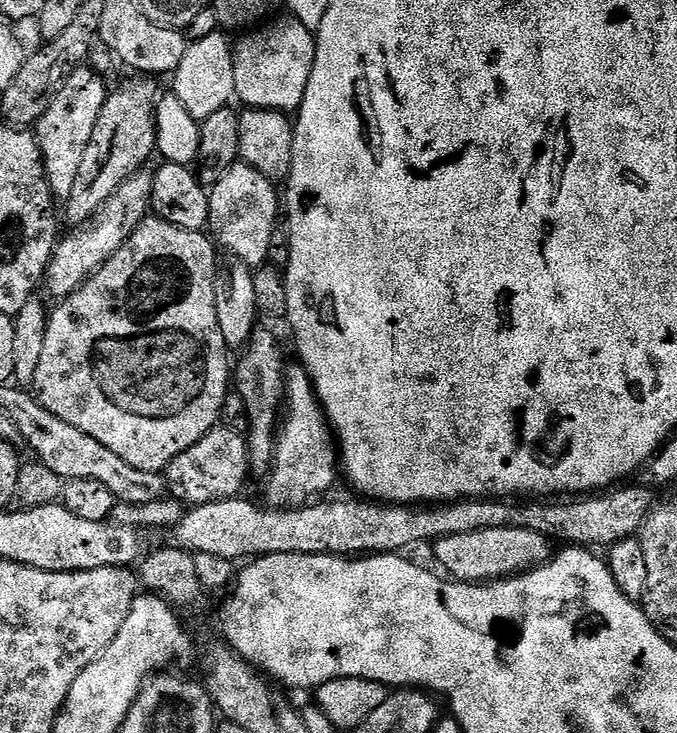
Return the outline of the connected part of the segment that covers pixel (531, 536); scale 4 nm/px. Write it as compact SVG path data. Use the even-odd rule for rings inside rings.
M506 528L500 530L474 530L470 534L444 536L435 541L436 560L445 568L453 581L465 584L483 584L494 580L507 580L521 572L540 568L550 558L549 537L534 534L534 530Z

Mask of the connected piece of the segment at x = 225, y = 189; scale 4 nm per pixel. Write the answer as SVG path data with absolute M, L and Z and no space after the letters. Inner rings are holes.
M237 162L234 166L230 166L230 170L226 170L224 177L218 178L218 182L208 194L210 214L208 215L207 231L210 233L211 239L227 255L236 256L253 270L267 265L270 260L268 255L272 252L272 235L276 232L276 219L279 216L281 219L282 216L282 196L281 193L280 196L276 193L276 188L277 185L270 178L266 178L266 174L258 174L258 170L254 170L254 166Z

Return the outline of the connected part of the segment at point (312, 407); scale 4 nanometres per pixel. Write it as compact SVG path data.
M302 366L289 367L284 381L284 409L282 423L278 428L276 438L276 454L272 458L271 471L267 473L268 500L273 508L302 508L305 504L315 501L319 492L328 492L338 480L338 445L334 439L333 429L330 427L324 408L308 377L308 371Z

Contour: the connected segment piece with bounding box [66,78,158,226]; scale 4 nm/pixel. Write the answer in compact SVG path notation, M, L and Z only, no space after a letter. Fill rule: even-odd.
M136 78L120 89L109 91L106 102L102 106L102 114L98 114L98 123L94 126L94 134L90 138L90 146L86 146L86 155L82 158L82 166L74 181L74 190L70 190L70 198L66 201L69 225L79 226L92 218L100 209L102 202L126 182L135 172L141 171L144 164L156 152L156 92L155 79Z

